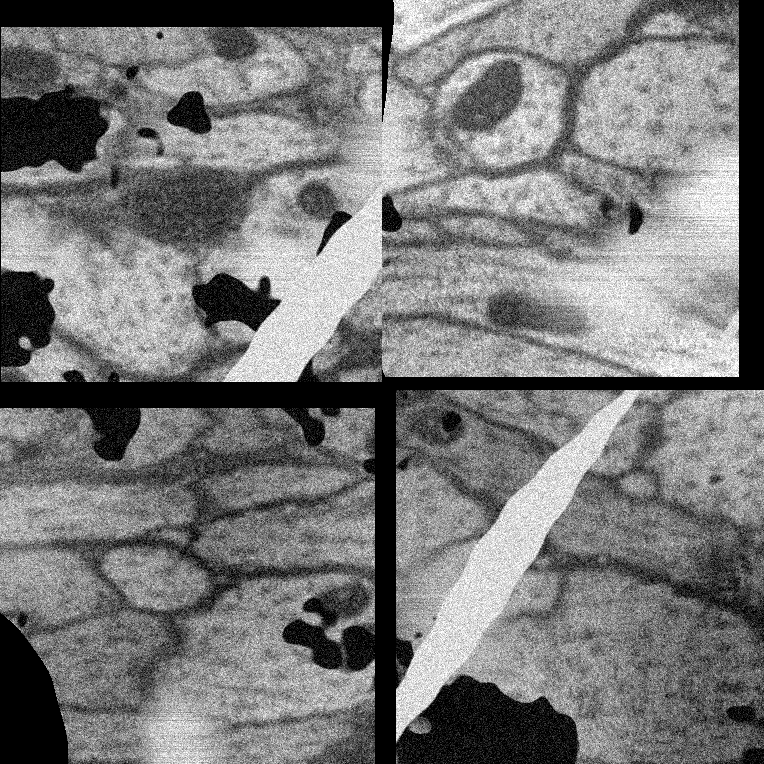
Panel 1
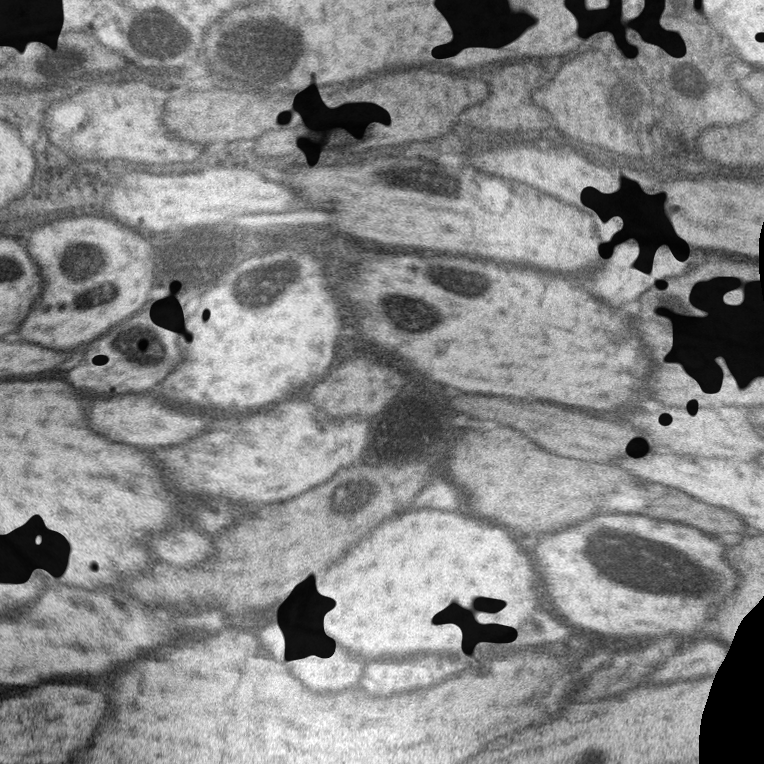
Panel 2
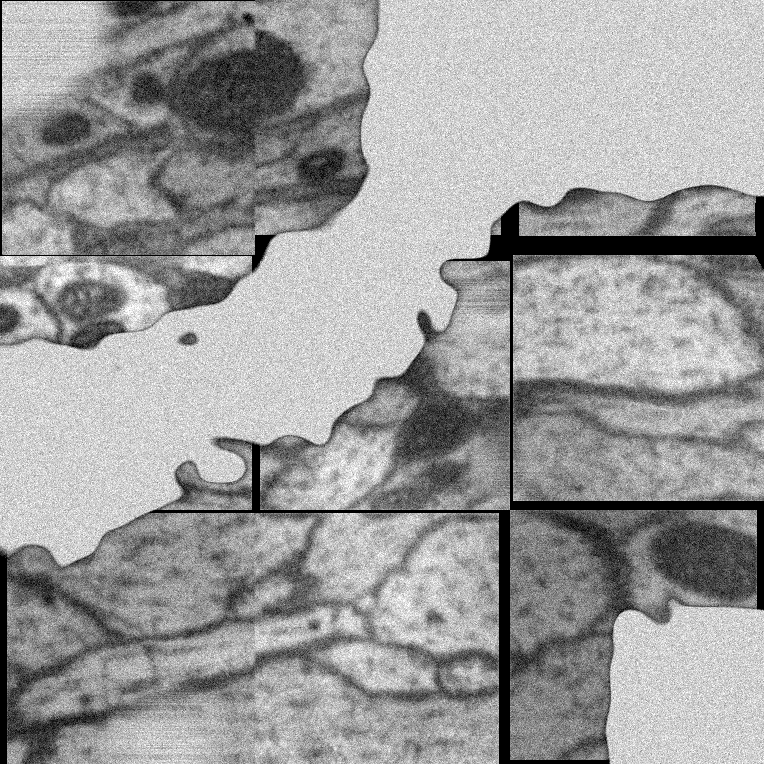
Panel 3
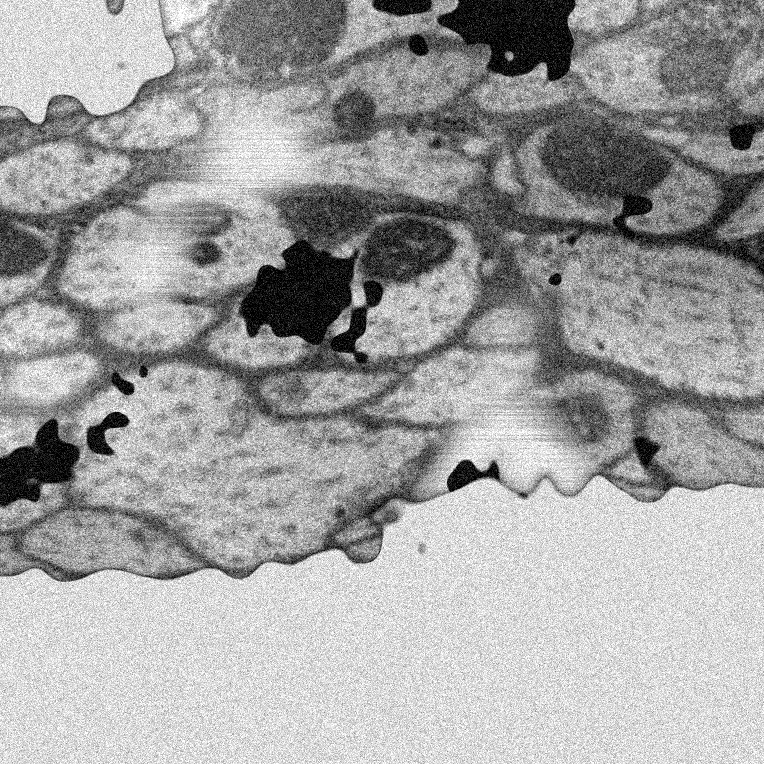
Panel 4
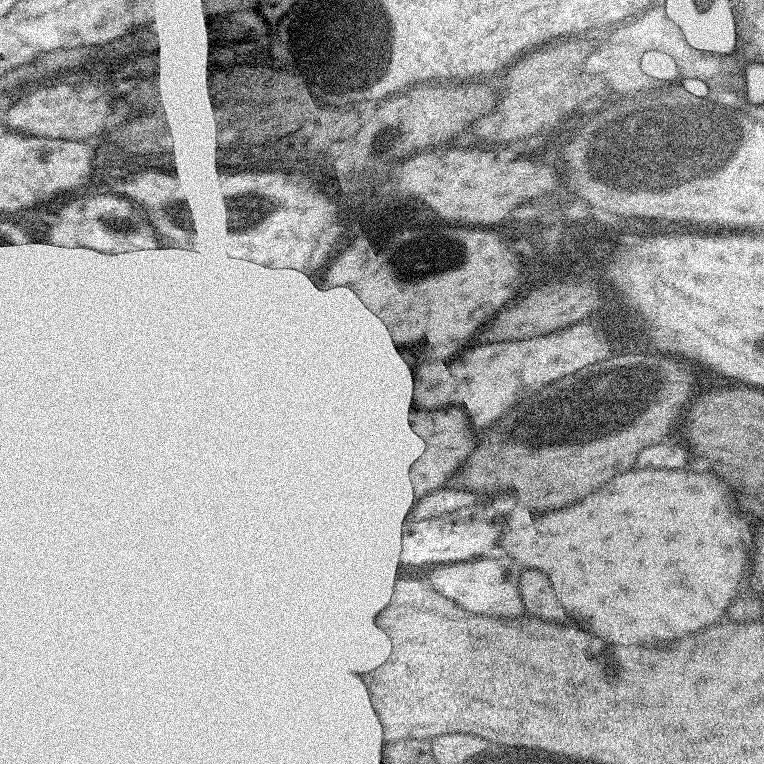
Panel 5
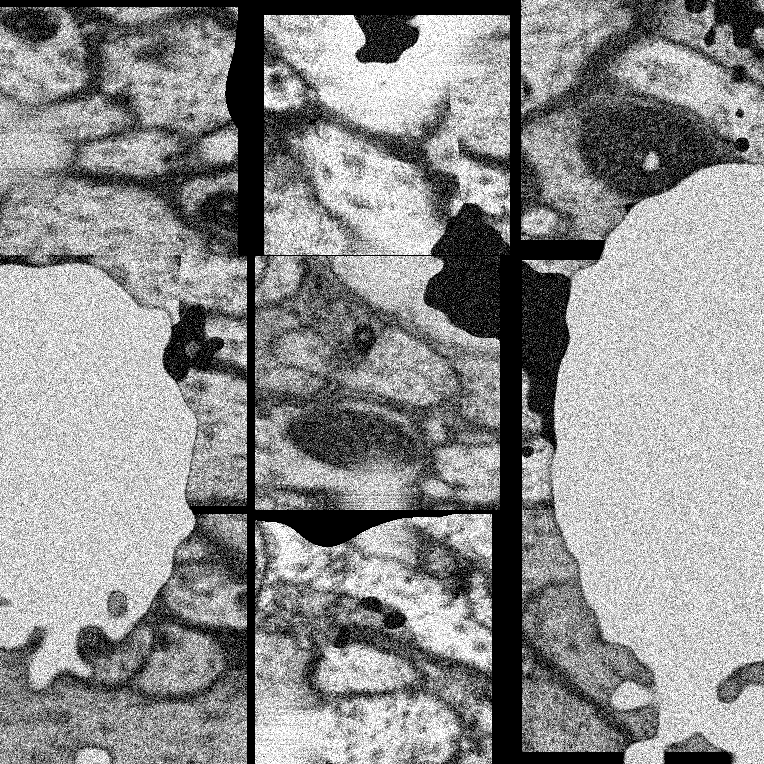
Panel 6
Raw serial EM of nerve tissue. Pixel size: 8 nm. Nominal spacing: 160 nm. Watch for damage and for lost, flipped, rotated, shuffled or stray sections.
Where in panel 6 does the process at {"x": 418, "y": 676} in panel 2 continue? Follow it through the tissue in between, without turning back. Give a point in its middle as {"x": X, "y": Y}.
{"x": 123, "y": 658}

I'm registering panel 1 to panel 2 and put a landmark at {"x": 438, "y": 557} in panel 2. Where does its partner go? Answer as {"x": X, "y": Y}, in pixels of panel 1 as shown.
{"x": 632, "y": 84}

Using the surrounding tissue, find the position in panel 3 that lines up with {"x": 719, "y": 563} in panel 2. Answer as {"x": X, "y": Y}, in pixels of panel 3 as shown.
{"x": 750, "y": 546}

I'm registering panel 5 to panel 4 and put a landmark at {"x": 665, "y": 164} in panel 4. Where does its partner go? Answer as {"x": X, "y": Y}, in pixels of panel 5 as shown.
{"x": 718, "y": 130}

